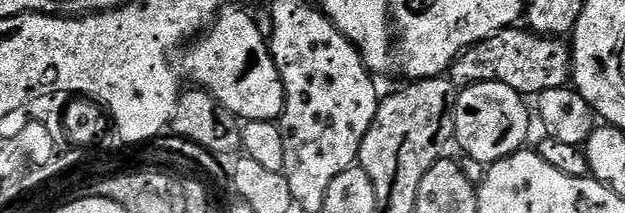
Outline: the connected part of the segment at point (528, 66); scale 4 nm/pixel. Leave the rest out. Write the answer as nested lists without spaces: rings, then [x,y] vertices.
[[[520,25],[504,26],[501,30],[494,30],[488,38],[468,47],[456,59],[455,70],[465,77],[465,80],[474,76],[492,76],[499,82],[506,82],[519,91],[524,91],[525,86],[532,82],[544,83],[552,74],[560,70],[568,71],[571,66],[571,46],[564,37],[554,36],[549,32],[538,32],[532,28],[520,30]]]

